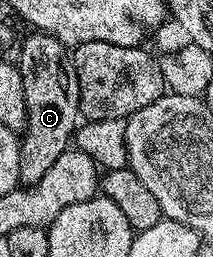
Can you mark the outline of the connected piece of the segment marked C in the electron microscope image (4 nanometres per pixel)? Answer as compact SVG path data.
M33 32L30 35L19 46L21 79L27 96L27 120L20 135L19 176L22 187L39 184L39 180L43 180L43 175L47 173L47 168L51 168L51 164L55 164L55 160L59 160L59 156L70 149L81 113L79 76L70 51L50 34Z

